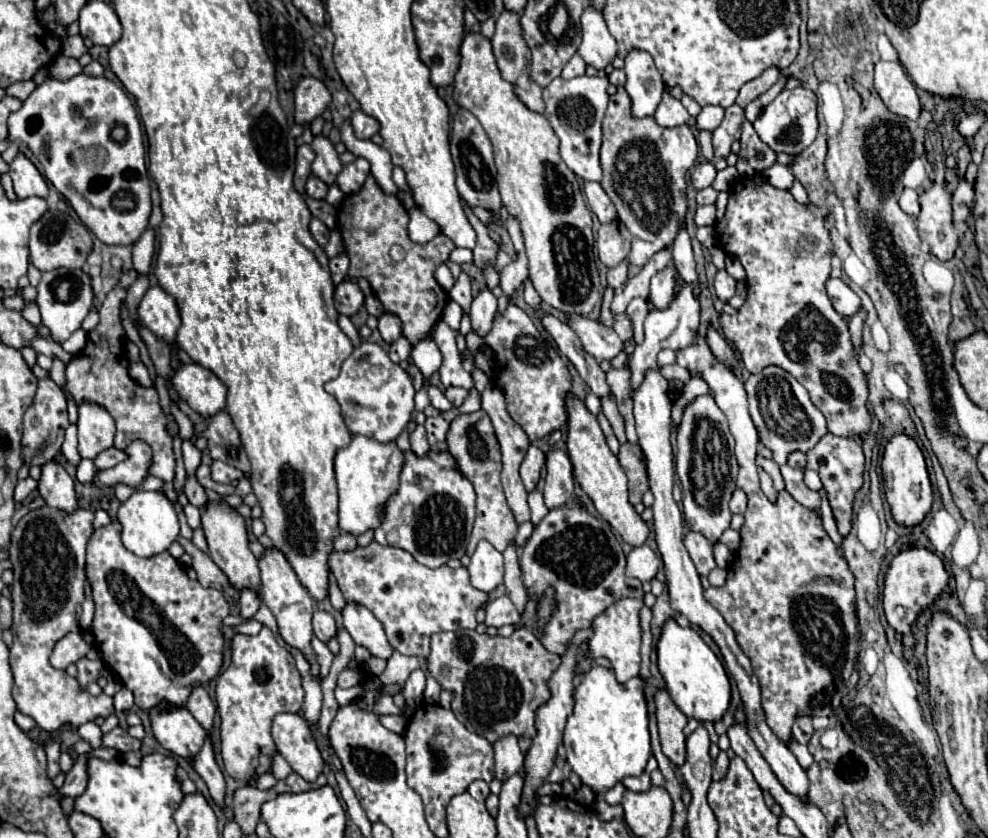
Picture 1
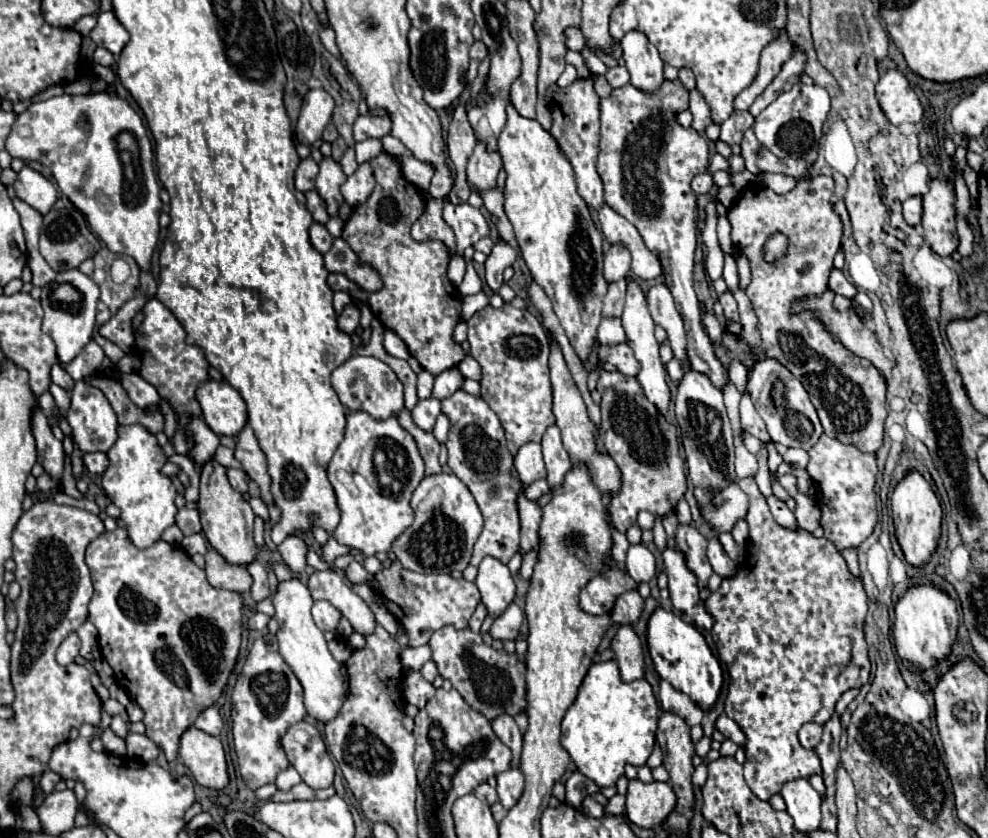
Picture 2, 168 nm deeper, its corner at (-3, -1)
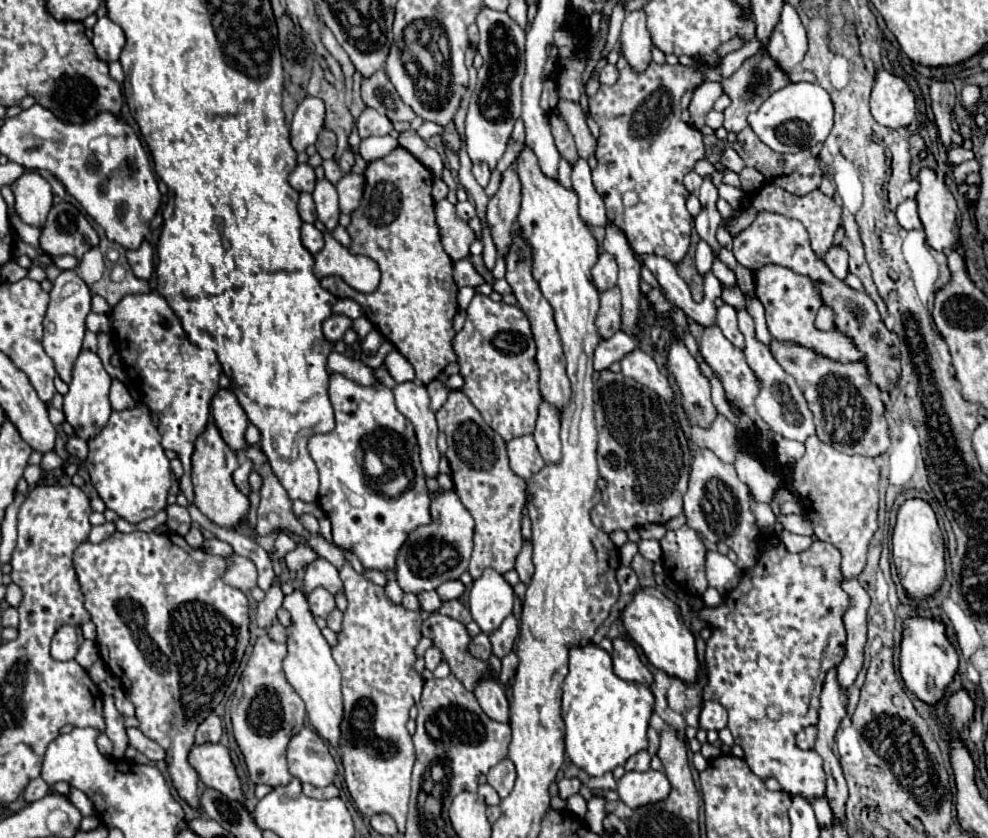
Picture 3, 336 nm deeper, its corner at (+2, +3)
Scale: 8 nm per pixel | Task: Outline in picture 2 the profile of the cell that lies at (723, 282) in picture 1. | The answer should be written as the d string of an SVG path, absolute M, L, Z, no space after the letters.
M731 291L723 293L723 295L719 297L719 303L721 303L721 305L723 305L723 309L725 309L725 317L727 317L727 321L739 321L737 303L735 303L735 299L733 299Z

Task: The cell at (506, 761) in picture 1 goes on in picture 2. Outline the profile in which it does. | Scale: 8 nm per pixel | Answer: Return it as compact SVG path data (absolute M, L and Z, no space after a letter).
M499 715L499 719L493 719L491 725L493 725L495 735L497 735L507 747L511 747L511 751L513 751L513 767L517 767L517 765L519 765L519 757L521 757L523 737L521 737L521 731L519 731L515 719L513 719L511 715Z

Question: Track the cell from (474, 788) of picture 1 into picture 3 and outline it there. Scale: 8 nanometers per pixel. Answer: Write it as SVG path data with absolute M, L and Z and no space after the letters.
M484 783L484 785L480 785L478 787L478 793L486 799L486 803L488 805L498 805L500 803L500 797L498 797L498 793L488 785L488 783Z

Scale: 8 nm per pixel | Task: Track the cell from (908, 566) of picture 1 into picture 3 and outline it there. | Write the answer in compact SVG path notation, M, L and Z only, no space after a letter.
M908 617L904 619L904 631L900 641L900 675L906 687L924 703L938 703L944 689L954 679L958 669L958 653L946 635L946 625L938 617Z

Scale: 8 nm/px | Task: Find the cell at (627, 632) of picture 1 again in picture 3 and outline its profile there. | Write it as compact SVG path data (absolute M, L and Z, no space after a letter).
M612 639L614 651L612 651L612 659L614 659L614 673L620 679L626 681L636 681L636 683L644 683L650 685L652 683L652 673L644 667L644 663L640 661L636 649L626 641L626 639Z

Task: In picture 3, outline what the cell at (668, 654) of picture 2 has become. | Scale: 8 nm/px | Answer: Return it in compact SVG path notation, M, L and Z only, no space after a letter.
M640 589L634 599L624 607L622 611L622 623L628 631L628 635L642 647L648 661L664 671L670 677L678 677L686 685L696 683L698 679L698 657L696 657L696 645L694 635L688 631L688 627L682 621L680 609L674 601L670 601L662 591L658 589Z

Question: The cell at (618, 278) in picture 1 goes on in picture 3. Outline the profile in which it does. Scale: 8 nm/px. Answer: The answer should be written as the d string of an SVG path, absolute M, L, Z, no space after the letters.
M612 287L600 293L600 311L596 317L596 327L602 337L612 337L620 329L620 289Z

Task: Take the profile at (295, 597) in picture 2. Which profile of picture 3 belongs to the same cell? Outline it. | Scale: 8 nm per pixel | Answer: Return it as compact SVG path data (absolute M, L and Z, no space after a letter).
M296 589L290 595L284 595L282 607L290 613L290 625L286 627L288 653L282 661L286 679L294 687L294 691L302 697L302 701L306 703L306 715L308 715L312 727L318 731L318 735L328 739L334 747L338 747L338 731L340 731L340 721L342 721L340 669L332 659L330 645L326 643L324 635L320 633L320 629L312 617L306 595Z

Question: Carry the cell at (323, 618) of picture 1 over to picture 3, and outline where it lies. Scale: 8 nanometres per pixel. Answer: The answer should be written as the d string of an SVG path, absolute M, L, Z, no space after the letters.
M322 587L314 589L314 591L308 595L308 603L310 603L312 613L314 613L316 617L322 617L322 619L326 619L326 617L332 613L332 609L336 607L336 605L334 605L334 595L330 595L330 593L328 593L326 589L322 589Z

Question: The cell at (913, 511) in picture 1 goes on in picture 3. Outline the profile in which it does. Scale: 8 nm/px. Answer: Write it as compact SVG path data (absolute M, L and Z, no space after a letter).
M906 499L896 515L892 535L892 555L898 577L910 597L930 597L938 591L944 577L944 539L932 507L924 499Z

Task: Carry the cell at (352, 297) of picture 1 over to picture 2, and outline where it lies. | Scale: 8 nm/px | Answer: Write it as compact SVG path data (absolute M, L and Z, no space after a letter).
M347 305L347 307L343 309L343 313L339 315L337 327L339 327L339 331L351 335L351 333L359 327L359 309L357 309L355 305Z

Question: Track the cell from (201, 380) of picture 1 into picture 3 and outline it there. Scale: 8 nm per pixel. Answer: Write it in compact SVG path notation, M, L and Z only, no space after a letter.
M218 389L218 393L212 397L212 403L210 403L210 415L222 439L234 451L244 451L248 447L248 443L244 441L248 417L230 389Z

